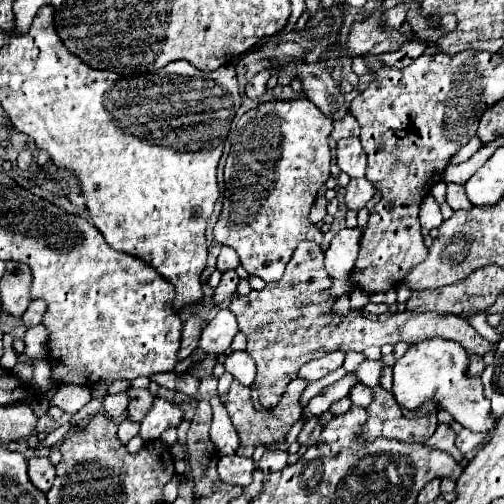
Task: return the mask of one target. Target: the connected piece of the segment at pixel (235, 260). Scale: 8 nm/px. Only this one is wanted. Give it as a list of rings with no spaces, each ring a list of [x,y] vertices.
[[[221,246],[221,252],[219,252],[219,256],[217,256],[217,268],[221,270],[221,272],[225,272],[225,270],[235,270],[239,266],[239,256],[237,256],[237,252],[233,250],[233,248],[227,248],[227,246]]]

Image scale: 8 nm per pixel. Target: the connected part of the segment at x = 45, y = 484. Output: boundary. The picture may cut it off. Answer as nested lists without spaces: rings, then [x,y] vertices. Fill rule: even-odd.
[[[29,458],[29,480],[39,488],[41,492],[47,492],[51,488],[55,478],[55,466],[49,462],[49,458]]]

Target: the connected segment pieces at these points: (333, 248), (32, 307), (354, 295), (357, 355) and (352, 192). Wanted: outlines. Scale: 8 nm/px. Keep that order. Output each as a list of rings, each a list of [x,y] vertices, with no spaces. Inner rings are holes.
[[[343,228],[333,236],[325,250],[325,270],[331,278],[349,276],[357,260],[361,234],[359,228]]]
[[[33,300],[33,302],[29,304],[29,308],[23,312],[23,316],[21,316],[21,324],[27,326],[27,328],[37,326],[37,324],[41,322],[41,318],[43,318],[45,308],[47,308],[47,306],[45,306],[43,300]]]
[[[353,290],[349,294],[349,300],[351,300],[351,312],[361,312],[363,306],[369,302],[369,294],[365,294],[363,290]]]
[[[349,352],[347,358],[345,358],[343,368],[345,368],[347,372],[353,372],[353,370],[357,370],[357,368],[361,366],[363,360],[365,360],[365,354],[361,354],[361,352]]]
[[[355,178],[345,188],[345,204],[349,210],[361,210],[373,196],[375,188],[367,178]]]

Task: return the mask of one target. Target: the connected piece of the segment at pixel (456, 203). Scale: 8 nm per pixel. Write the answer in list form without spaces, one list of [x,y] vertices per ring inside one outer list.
[[[447,184],[447,204],[453,210],[469,210],[471,208],[465,188],[461,184]]]

